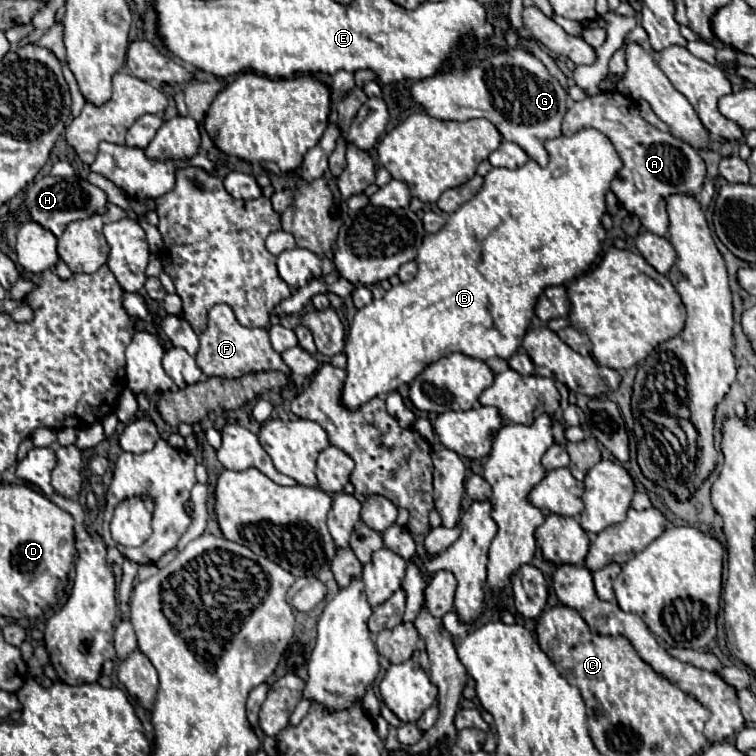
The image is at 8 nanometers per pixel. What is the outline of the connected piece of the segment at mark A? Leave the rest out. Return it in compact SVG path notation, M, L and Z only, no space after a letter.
M601 91L595 97L585 97L583 101L571 103L563 119L563 133L571 135L583 127L593 127L609 137L623 161L619 179L611 183L611 191L617 195L619 203L629 213L637 215L647 231L663 237L669 229L665 197L671 193L697 195L705 177L703 159L689 143L673 137L671 133L661 133L647 123L639 113L637 103L619 91Z

